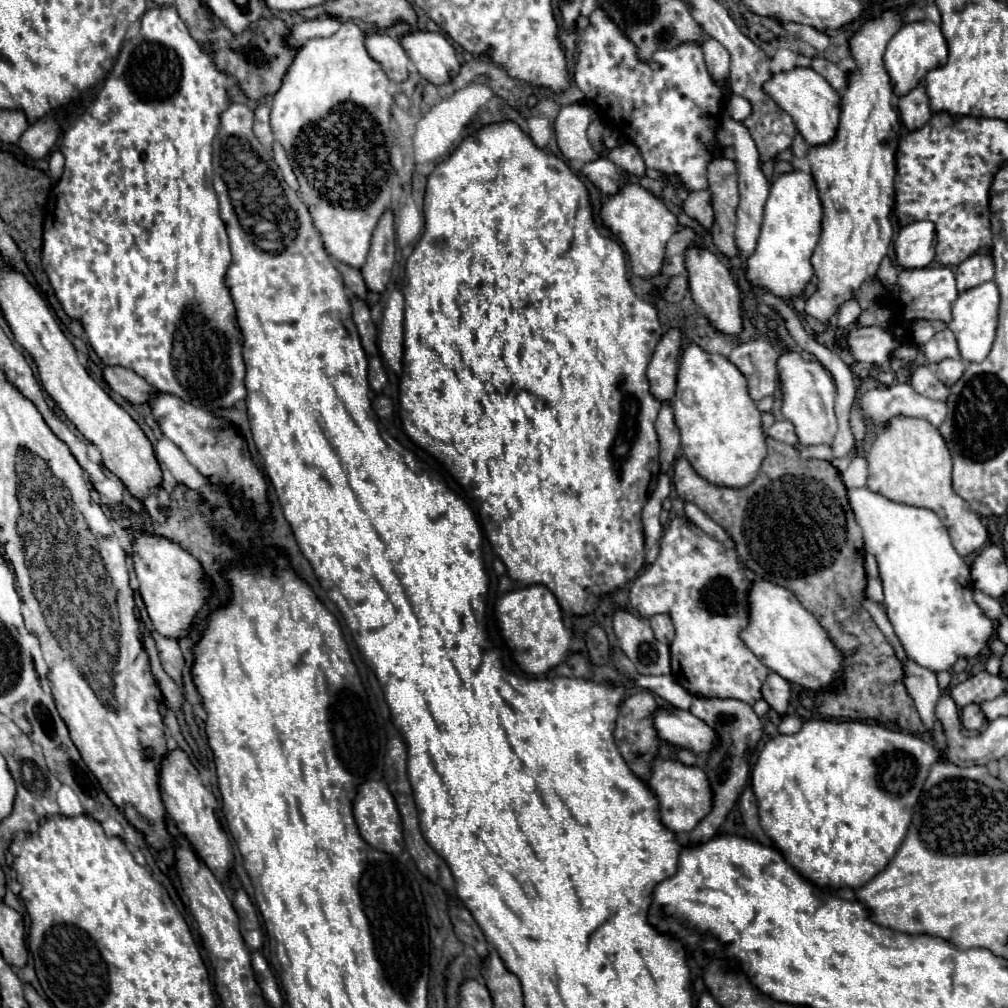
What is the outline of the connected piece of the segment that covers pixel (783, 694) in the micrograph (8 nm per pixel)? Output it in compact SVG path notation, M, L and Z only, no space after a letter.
M770 672L770 676L766 678L766 684L762 686L762 694L764 694L764 700L778 714L784 714L790 702L790 684L782 676L778 676L776 672Z

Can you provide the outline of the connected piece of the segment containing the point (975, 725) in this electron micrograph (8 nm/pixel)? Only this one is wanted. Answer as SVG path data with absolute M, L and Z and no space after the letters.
M968 704L960 710L960 720L962 720L962 726L966 730L980 730L980 726L986 722L982 710L978 708L978 704Z

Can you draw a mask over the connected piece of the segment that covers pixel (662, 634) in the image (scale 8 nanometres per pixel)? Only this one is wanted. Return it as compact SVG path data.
M666 614L652 616L652 618L650 618L650 626L652 626L654 636L656 636L658 642L662 642L662 644L672 644L672 640L674 640L674 624L672 624L670 616L666 616Z

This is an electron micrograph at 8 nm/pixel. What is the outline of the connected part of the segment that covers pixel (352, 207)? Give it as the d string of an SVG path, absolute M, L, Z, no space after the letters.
M342 22L336 34L308 40L296 52L288 72L284 74L270 112L274 140L278 140L288 154L292 170L300 182L300 196L314 218L314 226L326 252L336 262L344 262L356 270L366 262L372 232L380 216L392 204L392 186L396 182L396 172L390 164L390 106L394 104L394 98L388 92L390 80L382 72L380 64L370 60L370 54L362 44L362 36L364 32L354 22Z

